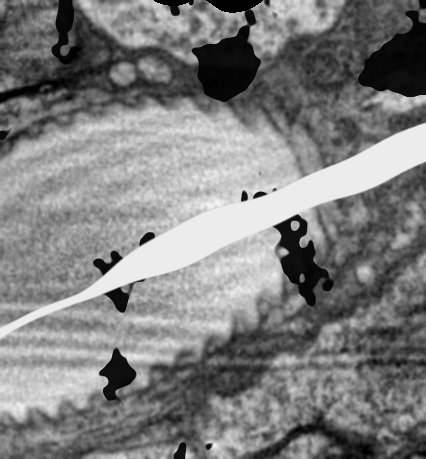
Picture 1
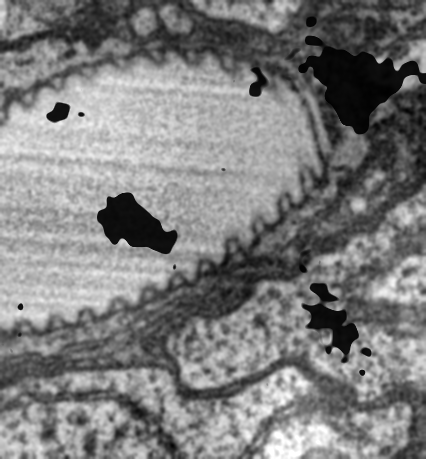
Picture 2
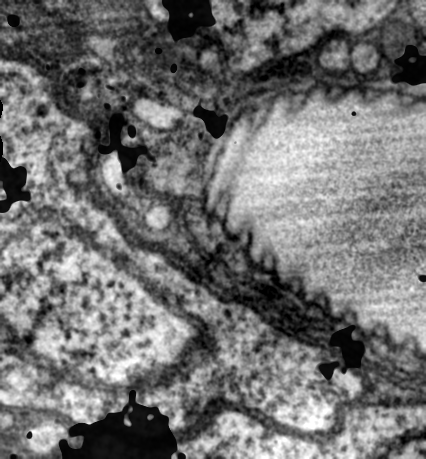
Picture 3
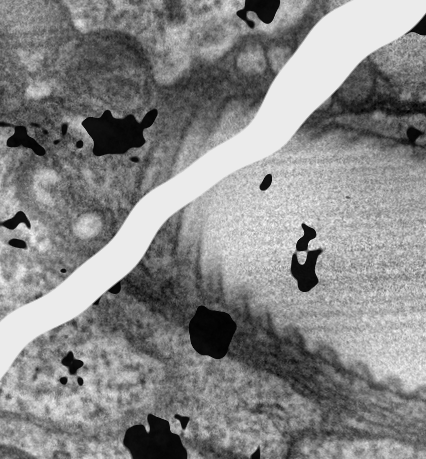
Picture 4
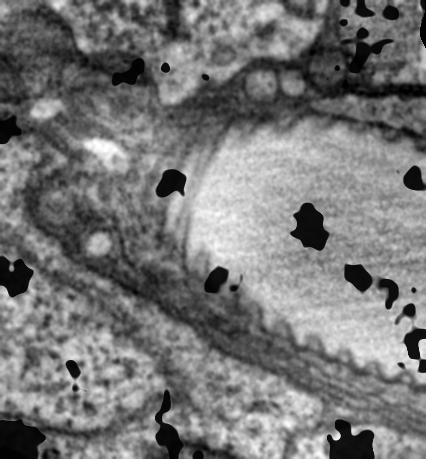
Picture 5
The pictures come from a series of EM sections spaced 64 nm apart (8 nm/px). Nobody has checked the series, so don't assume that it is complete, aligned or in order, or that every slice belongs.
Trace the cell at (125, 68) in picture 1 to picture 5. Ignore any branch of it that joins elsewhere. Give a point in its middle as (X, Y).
(293, 85)

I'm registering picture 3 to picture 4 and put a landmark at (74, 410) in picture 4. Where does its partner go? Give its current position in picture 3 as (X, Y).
(120, 374)

